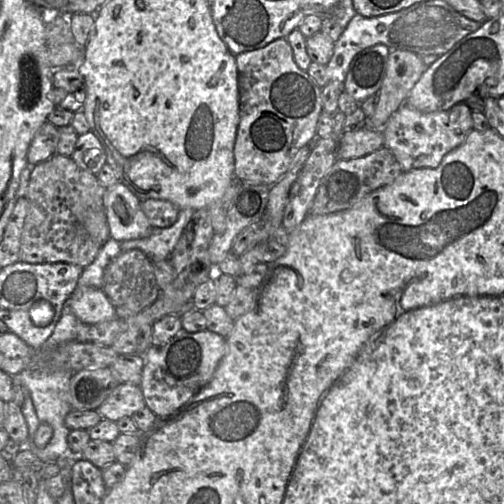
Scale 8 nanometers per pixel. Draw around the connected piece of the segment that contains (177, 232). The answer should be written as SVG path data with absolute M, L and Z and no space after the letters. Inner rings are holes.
M192 208L180 209L173 225L166 228L154 227L150 236L144 239L120 242L121 251L138 249L151 261L168 260L194 212Z

